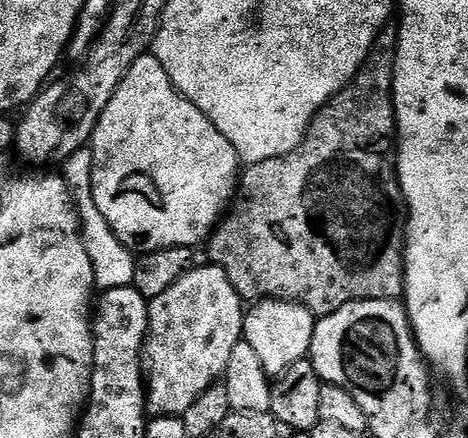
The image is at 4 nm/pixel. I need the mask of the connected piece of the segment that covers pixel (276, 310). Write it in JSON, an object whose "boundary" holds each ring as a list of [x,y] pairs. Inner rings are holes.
{"boundary":[[[260,300],[251,308],[242,321],[242,334],[248,346],[256,350],[267,376],[282,376],[293,364],[309,357],[316,323],[313,312],[290,300]]]}

